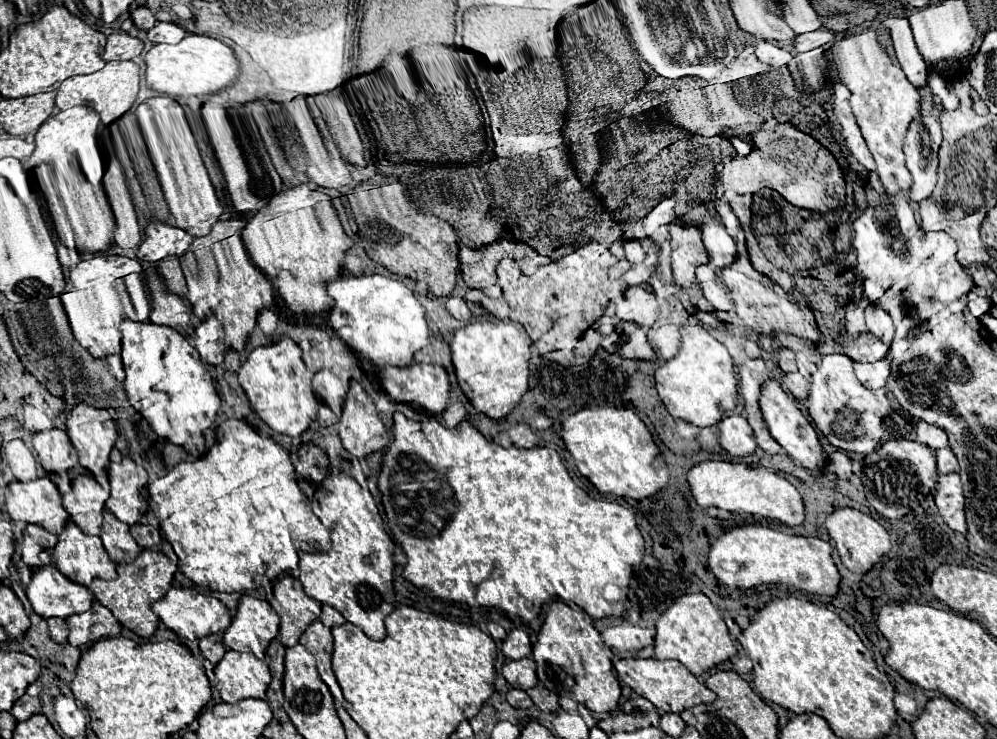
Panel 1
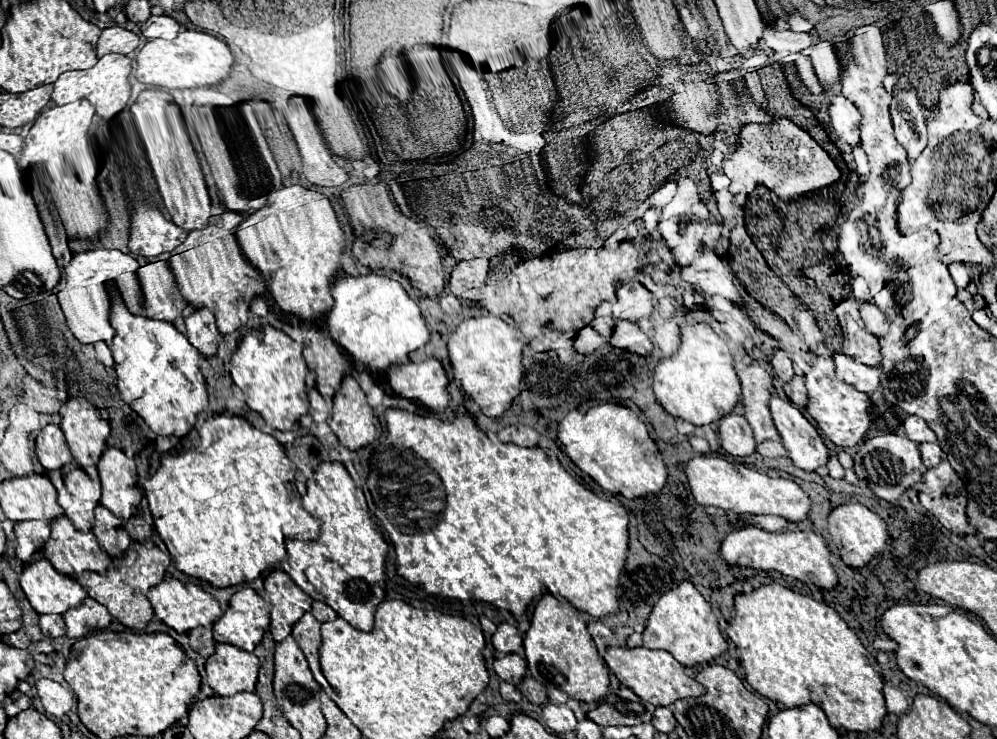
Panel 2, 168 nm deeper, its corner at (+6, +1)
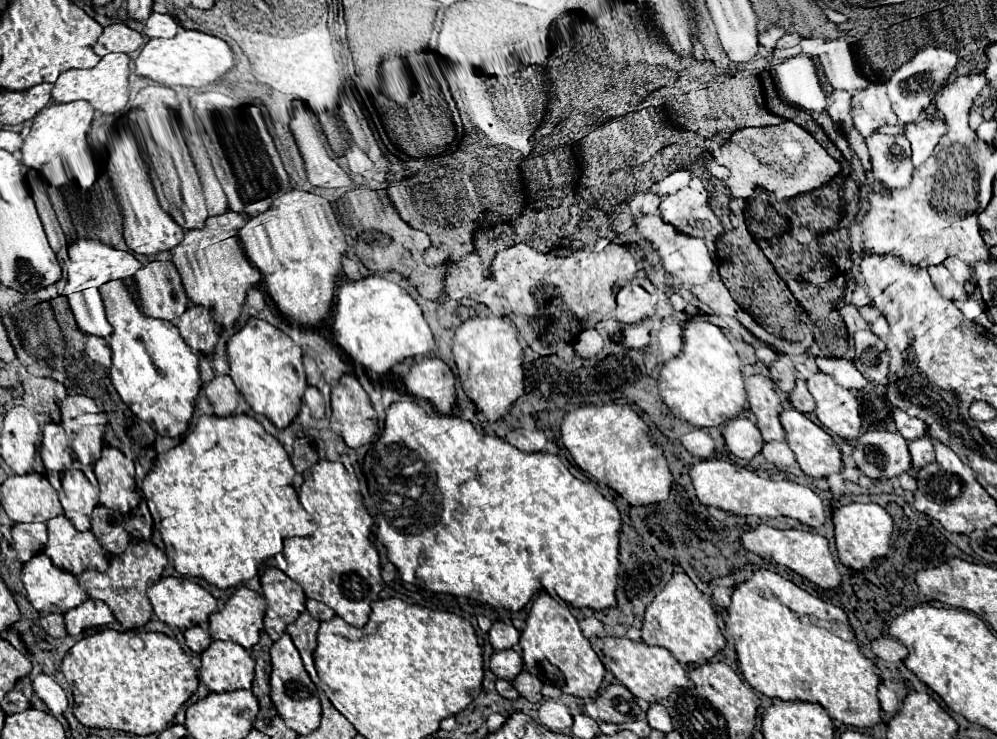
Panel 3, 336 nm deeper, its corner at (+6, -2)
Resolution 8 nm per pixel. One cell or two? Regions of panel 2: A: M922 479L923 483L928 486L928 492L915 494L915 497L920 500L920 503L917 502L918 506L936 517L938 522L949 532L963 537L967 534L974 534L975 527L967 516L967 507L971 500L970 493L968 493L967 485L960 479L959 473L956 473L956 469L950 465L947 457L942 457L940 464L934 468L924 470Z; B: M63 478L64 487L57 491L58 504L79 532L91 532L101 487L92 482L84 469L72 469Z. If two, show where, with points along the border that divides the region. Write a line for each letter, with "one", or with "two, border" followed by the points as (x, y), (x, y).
A: one
B: one

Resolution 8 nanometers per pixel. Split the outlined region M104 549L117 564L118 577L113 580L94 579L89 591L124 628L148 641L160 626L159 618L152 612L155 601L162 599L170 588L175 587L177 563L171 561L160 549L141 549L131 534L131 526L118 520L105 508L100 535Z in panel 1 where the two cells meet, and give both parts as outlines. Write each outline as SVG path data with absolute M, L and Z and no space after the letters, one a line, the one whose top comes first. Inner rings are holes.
M108 508L103 511L103 522L99 536L108 556L116 564L131 563L143 550L132 536L131 526L118 520Z
M143 549L131 563L117 564L118 577L113 580L94 579L89 591L124 628L148 641L160 626L159 618L152 612L155 601L162 599L170 588L175 587L177 563L171 561L160 549Z

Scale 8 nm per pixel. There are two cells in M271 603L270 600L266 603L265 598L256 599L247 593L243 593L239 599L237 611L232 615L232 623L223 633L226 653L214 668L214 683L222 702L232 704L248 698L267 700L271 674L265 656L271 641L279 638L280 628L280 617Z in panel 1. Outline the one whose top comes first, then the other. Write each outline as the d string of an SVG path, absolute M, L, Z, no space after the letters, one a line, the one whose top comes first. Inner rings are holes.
M247 593L241 595L232 623L223 633L227 650L253 653L265 660L271 641L279 638L280 617L271 603Z
M226 650L214 668L215 685L222 702L238 703L242 699L267 700L271 674L265 660L249 652Z

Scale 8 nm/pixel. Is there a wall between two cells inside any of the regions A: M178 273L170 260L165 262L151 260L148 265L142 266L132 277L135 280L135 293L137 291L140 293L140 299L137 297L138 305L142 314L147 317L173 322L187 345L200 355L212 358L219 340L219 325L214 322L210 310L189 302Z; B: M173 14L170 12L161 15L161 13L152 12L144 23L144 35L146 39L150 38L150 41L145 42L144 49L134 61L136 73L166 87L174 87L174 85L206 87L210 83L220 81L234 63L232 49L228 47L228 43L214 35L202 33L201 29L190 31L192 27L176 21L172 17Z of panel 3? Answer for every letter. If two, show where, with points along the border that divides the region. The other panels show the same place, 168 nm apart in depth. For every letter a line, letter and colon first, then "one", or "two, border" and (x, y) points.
A: two, border (190, 303), (182, 313), (174, 322)
B: two, border (182, 24), (173, 37), (150, 38)

